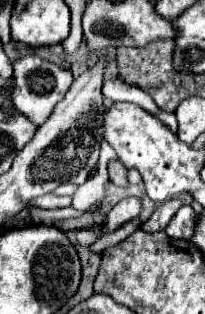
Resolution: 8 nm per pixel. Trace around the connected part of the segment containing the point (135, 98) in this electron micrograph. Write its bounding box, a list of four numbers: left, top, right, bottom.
[102,75,175,131]

